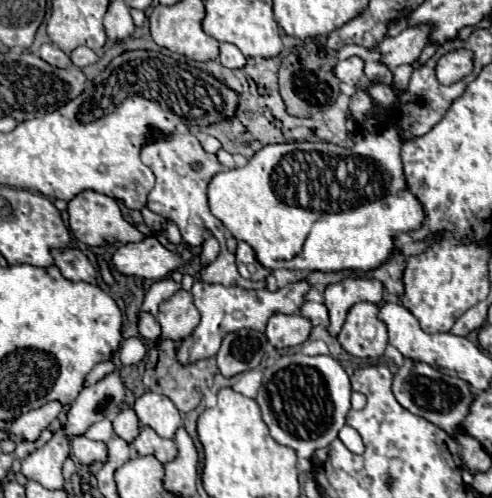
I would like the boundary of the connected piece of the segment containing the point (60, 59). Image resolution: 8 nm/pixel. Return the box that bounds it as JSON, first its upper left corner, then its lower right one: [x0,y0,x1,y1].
[40,44,70,68]

